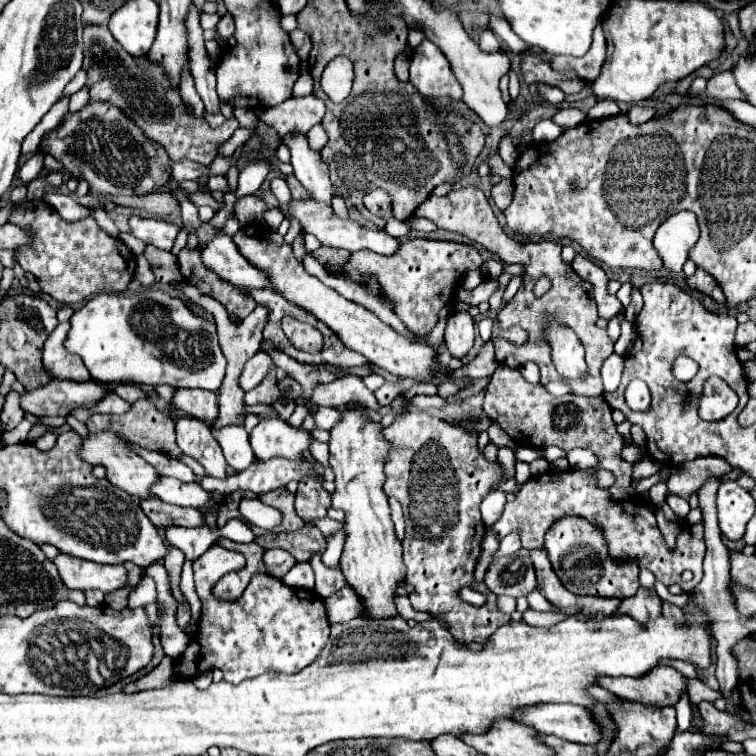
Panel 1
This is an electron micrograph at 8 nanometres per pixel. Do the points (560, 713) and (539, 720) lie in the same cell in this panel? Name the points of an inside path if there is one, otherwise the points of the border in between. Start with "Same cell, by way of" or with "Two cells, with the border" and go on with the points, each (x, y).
Same cell, by way of (549, 714)

